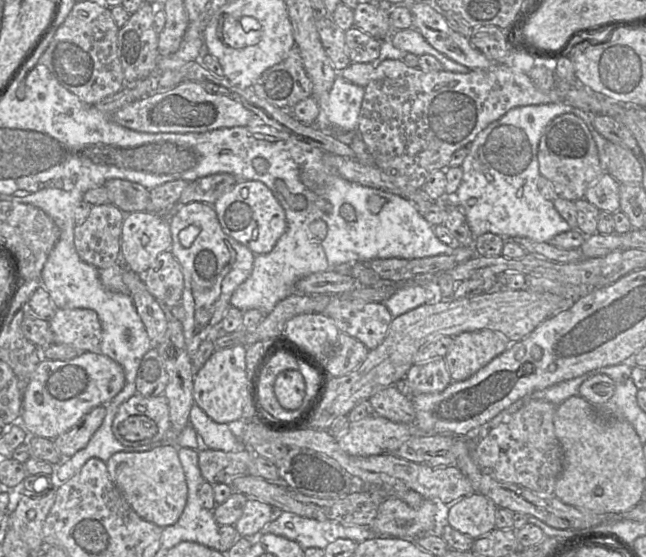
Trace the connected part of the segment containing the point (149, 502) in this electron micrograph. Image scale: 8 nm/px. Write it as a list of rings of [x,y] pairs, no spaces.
[[[162,443],[145,452],[116,452],[106,465],[111,481],[139,517],[161,528],[177,522],[186,505],[188,488],[175,444]]]

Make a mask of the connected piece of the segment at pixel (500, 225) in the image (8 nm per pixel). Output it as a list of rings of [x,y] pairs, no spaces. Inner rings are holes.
[[[548,103],[548,104],[541,104],[541,105],[528,105],[528,106],[521,106],[521,107],[515,107],[509,110],[506,114],[504,114],[501,118],[498,120],[492,122],[489,124],[484,130],[482,130],[476,137],[476,139],[470,144],[469,147],[469,153],[466,156],[465,160],[463,161],[461,168],[463,170],[463,177],[461,184],[456,192],[455,195],[448,195],[448,196],[455,196],[455,202],[458,205],[458,207],[463,211],[468,225],[470,227],[470,230],[476,239],[477,237],[485,234],[485,233],[493,233],[496,235],[499,235],[503,237],[506,240],[510,240],[515,237],[524,237],[529,238],[536,242],[547,242],[549,243],[550,240],[555,237],[556,235],[564,232],[568,232],[572,230],[570,225],[560,216],[556,208],[554,207],[554,204],[550,200],[546,200],[539,192],[538,190],[538,178],[540,177],[539,172],[539,162],[538,162],[538,147],[540,143],[540,139],[543,136],[545,129],[547,125],[556,117],[572,113],[581,118],[588,127],[593,127],[592,121],[593,121],[593,114],[583,111],[582,109],[566,105],[563,103]]]

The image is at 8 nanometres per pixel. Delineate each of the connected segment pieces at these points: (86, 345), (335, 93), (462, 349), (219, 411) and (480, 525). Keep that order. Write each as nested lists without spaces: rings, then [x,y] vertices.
[[[58,308],[49,323],[54,334],[54,343],[67,344],[81,352],[99,349],[102,328],[94,310]]]
[[[337,72],[330,91],[318,99],[319,115],[314,125],[320,130],[357,133],[364,94],[365,88],[347,81]]]
[[[492,330],[463,332],[453,337],[444,359],[453,381],[475,374],[510,346],[503,335]]]
[[[238,345],[216,350],[206,363],[195,372],[193,385],[194,403],[217,423],[240,424],[246,415],[249,380],[246,372],[246,348]]]
[[[475,492],[458,500],[448,513],[448,523],[452,528],[473,539],[496,528],[498,507],[490,498]]]

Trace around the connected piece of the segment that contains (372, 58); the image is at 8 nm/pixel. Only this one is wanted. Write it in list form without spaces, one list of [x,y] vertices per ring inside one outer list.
[[[355,26],[345,31],[345,43],[352,63],[378,62],[382,41]]]

